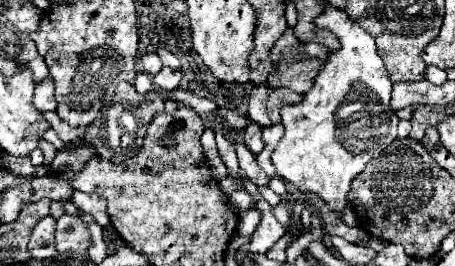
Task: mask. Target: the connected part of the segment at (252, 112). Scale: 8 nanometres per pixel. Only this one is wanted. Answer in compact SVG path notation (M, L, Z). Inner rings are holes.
M254 87L250 93L250 99L248 99L248 117L262 127L272 125L268 111L266 111L266 97L268 97L266 87Z

